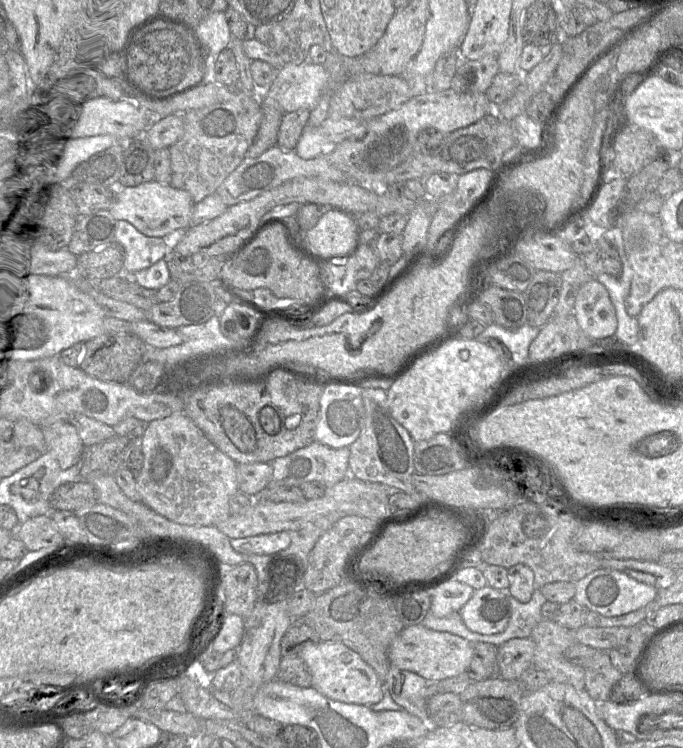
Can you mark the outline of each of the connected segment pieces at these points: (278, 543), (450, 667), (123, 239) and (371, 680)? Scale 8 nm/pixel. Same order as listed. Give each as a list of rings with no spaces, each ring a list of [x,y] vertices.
[[[289,531],[231,539],[233,549],[245,555],[275,554],[288,548],[290,544],[291,532]]]
[[[422,624],[405,626],[388,648],[390,666],[414,672],[429,682],[463,674],[473,656],[473,643],[458,635],[429,629]]]
[[[116,221],[115,242],[124,252],[124,273],[132,275],[165,259],[171,249],[168,238],[148,237],[127,221]]]
[[[340,642],[307,644],[299,657],[312,676],[312,687],[322,695],[336,701],[371,705],[380,702],[384,694],[384,682],[362,657]]]

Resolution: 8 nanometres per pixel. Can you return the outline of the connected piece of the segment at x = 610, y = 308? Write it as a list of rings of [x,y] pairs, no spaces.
[[[597,279],[584,283],[579,289],[573,314],[590,338],[614,335],[617,329],[615,307],[607,288]]]

